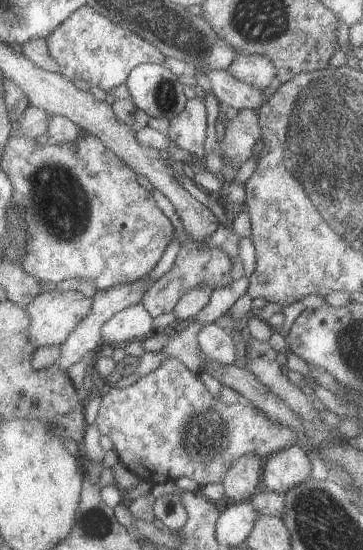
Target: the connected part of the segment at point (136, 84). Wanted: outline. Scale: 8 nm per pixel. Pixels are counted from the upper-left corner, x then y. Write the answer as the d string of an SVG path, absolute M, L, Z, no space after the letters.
M159 63L140 64L127 86L135 102L152 117L173 120L187 110L190 102L179 75Z

